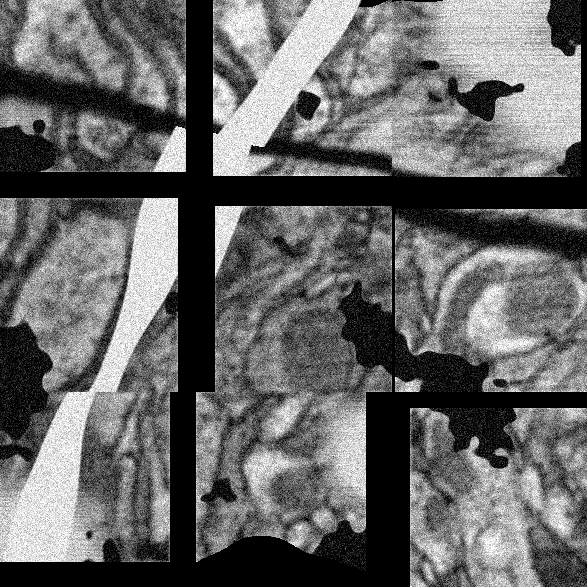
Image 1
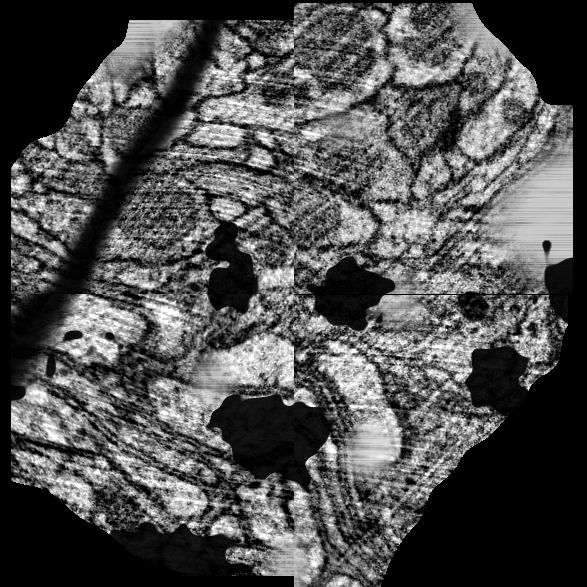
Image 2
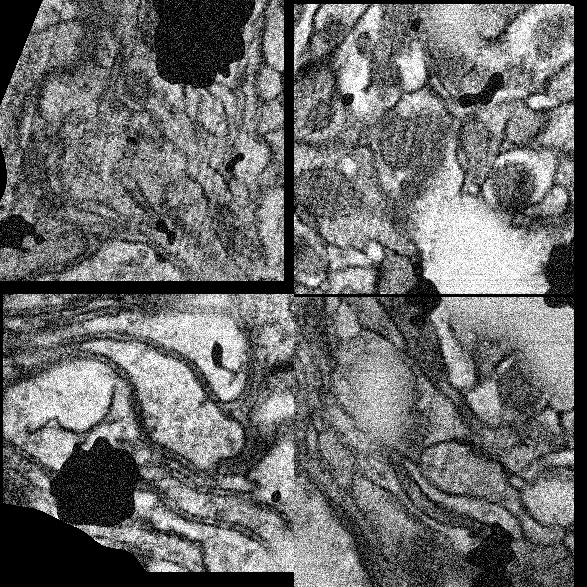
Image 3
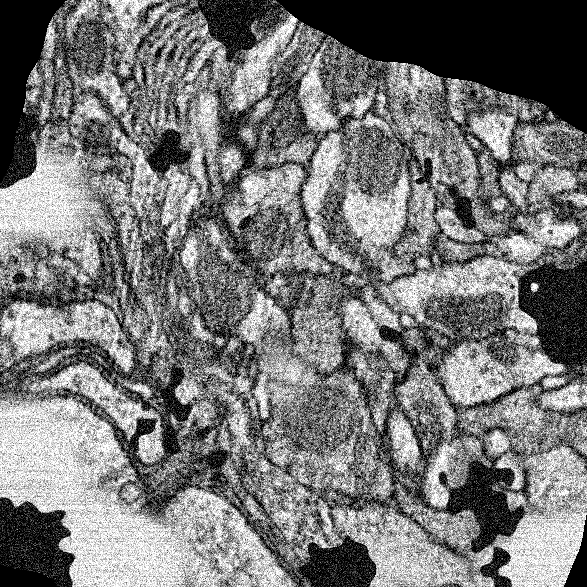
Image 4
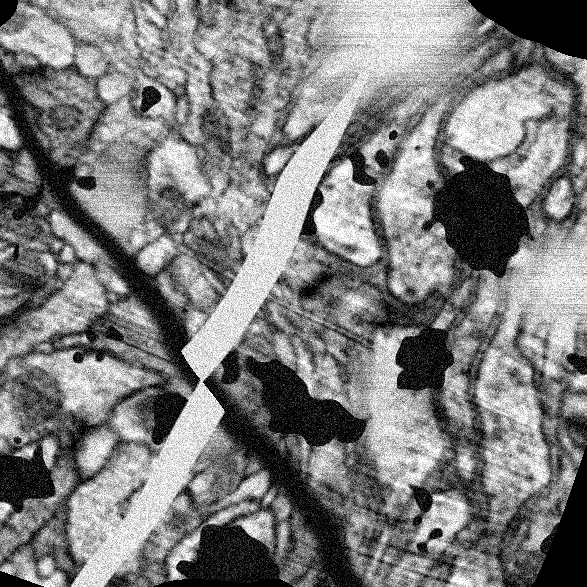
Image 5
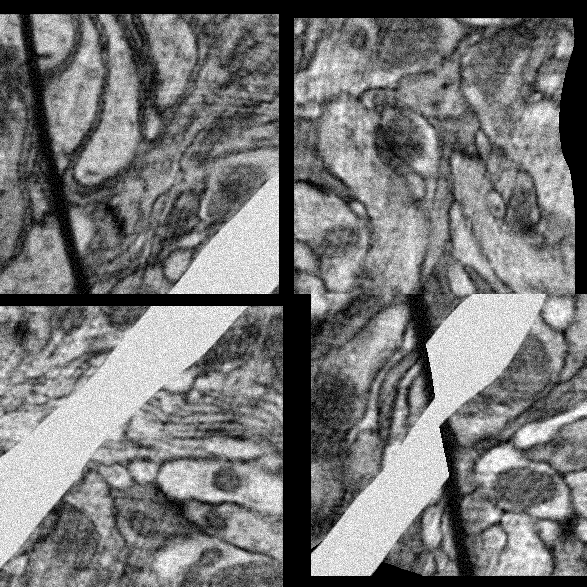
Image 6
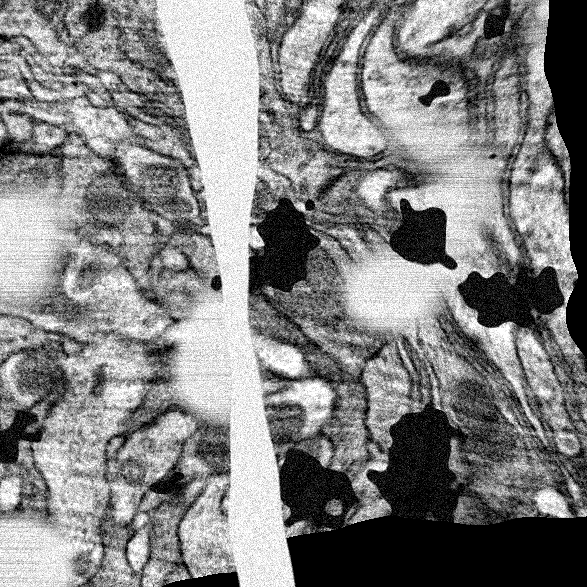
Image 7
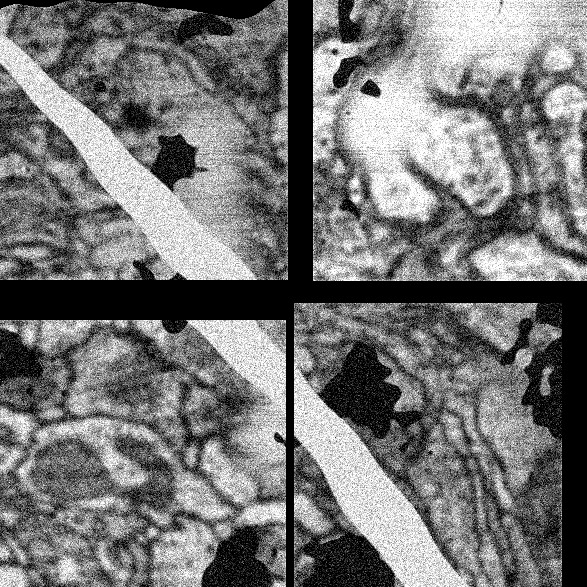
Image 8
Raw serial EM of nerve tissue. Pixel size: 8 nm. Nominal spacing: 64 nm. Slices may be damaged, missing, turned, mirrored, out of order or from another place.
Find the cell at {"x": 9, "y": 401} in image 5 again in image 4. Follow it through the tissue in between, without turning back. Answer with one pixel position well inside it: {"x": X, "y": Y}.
{"x": 479, "y": 370}

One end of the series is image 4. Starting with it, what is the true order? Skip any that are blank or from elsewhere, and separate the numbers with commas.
4, 1, 8, 2, 7, 6, 3, 5

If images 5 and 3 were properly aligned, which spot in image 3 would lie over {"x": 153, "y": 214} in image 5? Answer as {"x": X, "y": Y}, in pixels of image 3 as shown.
{"x": 325, "y": 251}

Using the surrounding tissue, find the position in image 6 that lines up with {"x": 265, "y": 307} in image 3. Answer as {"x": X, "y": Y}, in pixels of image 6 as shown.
{"x": 155, "y": 173}

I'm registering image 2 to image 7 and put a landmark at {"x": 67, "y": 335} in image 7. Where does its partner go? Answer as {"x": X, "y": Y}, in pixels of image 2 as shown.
{"x": 273, "y": 63}

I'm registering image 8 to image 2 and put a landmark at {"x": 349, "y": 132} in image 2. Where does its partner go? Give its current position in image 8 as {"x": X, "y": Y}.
{"x": 109, "y": 402}

